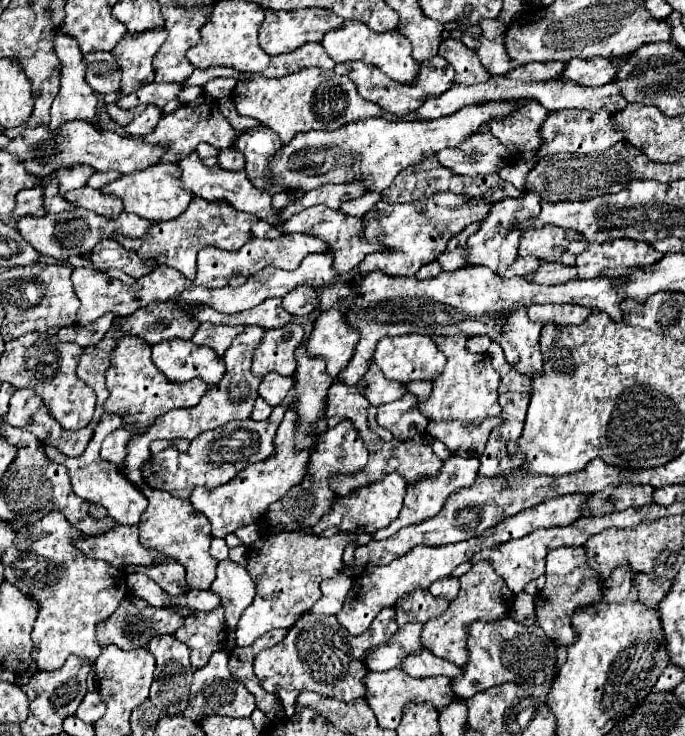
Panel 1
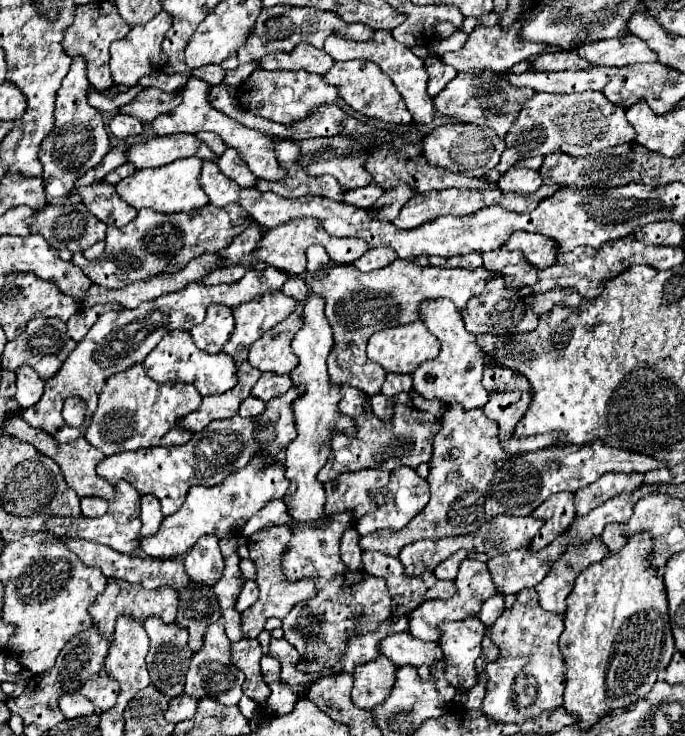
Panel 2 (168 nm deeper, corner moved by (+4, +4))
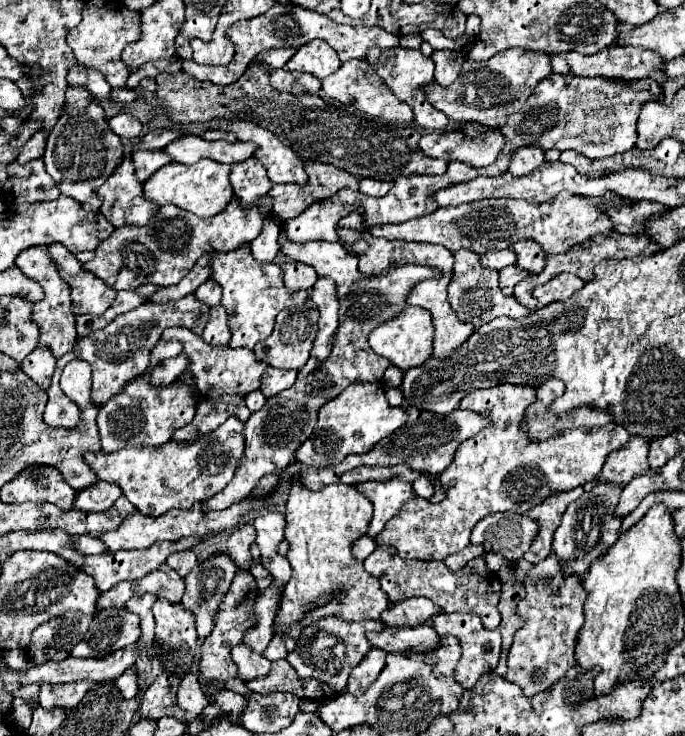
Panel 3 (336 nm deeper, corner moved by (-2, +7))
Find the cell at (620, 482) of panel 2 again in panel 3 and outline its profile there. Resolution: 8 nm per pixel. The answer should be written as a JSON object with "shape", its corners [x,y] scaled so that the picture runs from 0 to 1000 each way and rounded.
{"shape":[[[921,596],[907,613],[889,615],[889,624],[883,626],[883,635],[874,645],[872,656],[904,656],[915,659],[927,645],[945,643],[947,629],[945,629],[945,613],[947,613],[947,596]]]}

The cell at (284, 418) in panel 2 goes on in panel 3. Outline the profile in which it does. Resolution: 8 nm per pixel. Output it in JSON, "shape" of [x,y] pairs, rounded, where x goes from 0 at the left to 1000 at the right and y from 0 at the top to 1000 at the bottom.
{"shape":[[[410,303],[407,317],[407,336],[416,349],[425,355],[448,357],[466,368],[466,376],[483,376],[492,385],[492,406],[495,406],[495,444],[489,450],[489,463],[483,471],[483,482],[469,493],[466,488],[454,485],[445,499],[436,501],[434,518],[428,526],[410,531],[407,537],[390,542],[387,553],[364,567],[358,575],[358,624],[352,624],[352,635],[346,635],[346,645],[328,662],[328,667],[320,667],[311,678],[299,681],[299,694],[323,694],[328,689],[337,689],[340,683],[349,683],[352,678],[364,675],[364,667],[375,662],[384,645],[401,643],[407,637],[416,637],[422,629],[431,626],[431,613],[442,605],[445,596],[460,583],[463,561],[466,556],[489,542],[507,523],[512,520],[556,520],[562,501],[571,496],[562,485],[547,482],[536,469],[536,455],[545,444],[553,439],[562,439],[580,423],[591,417],[591,406],[597,395],[618,379],[638,376],[641,371],[615,363],[615,360],[588,360],[568,368],[559,368],[550,376],[533,376],[521,368],[521,349],[507,344],[498,330],[477,330],[477,327],[457,327],[457,330],[428,330],[416,325]]]}

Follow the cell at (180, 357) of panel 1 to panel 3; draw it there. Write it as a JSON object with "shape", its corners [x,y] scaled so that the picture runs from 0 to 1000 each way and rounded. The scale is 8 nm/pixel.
{"shape":[[[264,444],[241,447],[235,461],[241,461],[241,463],[258,461],[258,463],[264,463],[270,469],[267,480],[273,480],[276,488],[279,488],[276,504],[282,507],[288,529],[293,531],[296,539],[317,542],[323,537],[337,537],[337,534],[343,534],[343,537],[364,537],[364,534],[378,529],[381,510],[393,499],[390,493],[381,493],[372,485],[372,480],[366,474],[361,474],[361,471],[352,471],[352,474],[337,474],[331,469],[328,471],[311,471],[311,469],[299,466],[293,458],[282,455],[276,447],[264,447]]]}

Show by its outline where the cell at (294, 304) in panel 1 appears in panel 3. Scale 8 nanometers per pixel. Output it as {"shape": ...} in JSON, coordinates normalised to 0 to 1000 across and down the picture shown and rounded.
{"shape":[[[419,355],[410,360],[410,365],[413,365],[413,385],[422,393],[448,393],[451,395],[463,382],[463,371],[451,360]]]}

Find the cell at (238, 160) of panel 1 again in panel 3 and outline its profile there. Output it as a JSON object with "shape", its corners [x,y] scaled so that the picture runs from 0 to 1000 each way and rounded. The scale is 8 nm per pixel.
{"shape":[[[361,216],[361,219],[337,224],[337,227],[340,227],[337,251],[355,281],[372,279],[381,268],[387,268],[393,262],[396,246],[390,240],[387,227],[375,216]]]}

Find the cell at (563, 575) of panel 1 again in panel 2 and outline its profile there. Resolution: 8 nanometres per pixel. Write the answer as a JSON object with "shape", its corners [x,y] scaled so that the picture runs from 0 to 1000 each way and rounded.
{"shape":[[[866,731],[857,739],[828,745],[810,761],[810,769],[804,769],[799,785],[793,785],[793,791],[781,796],[790,826],[799,832],[822,834],[828,826],[825,813],[836,802],[842,780],[851,777],[857,769],[880,761],[883,753],[886,742],[880,742],[877,731]]]}

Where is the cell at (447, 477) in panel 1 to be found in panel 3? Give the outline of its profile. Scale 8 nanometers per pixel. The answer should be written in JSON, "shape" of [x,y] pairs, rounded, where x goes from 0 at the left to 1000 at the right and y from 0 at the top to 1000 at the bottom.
{"shape":[[[571,651],[562,656],[547,656],[547,654],[533,654],[533,656],[521,656],[515,659],[521,662],[521,667],[527,667],[547,689],[542,713],[539,713],[539,727],[547,730],[559,721],[562,711],[585,692],[585,686],[606,675],[603,659],[585,654],[585,651]]]}

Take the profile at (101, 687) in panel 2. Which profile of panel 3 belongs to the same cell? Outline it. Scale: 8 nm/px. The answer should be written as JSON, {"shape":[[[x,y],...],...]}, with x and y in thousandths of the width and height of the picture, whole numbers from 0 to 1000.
{"shape":[[[185,909],[171,925],[168,931],[174,933],[174,939],[180,942],[182,950],[194,950],[203,942],[203,928],[200,928],[200,914],[194,909]]]}

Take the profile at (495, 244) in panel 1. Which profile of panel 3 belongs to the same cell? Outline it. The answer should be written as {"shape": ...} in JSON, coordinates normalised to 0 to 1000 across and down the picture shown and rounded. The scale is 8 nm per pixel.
{"shape":[[[758,200],[746,211],[743,235],[752,238],[752,240],[761,240],[761,238],[769,238],[772,232],[784,230],[790,221],[796,221],[796,208],[790,202],[784,202],[784,200]]]}

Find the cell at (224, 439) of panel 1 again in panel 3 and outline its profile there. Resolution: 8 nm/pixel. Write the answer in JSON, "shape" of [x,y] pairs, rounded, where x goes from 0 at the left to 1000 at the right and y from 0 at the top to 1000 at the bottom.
{"shape":[[[334,567],[314,586],[285,596],[282,602],[247,599],[235,607],[197,607],[168,615],[124,615],[127,632],[145,651],[165,654],[180,664],[180,673],[209,700],[238,700],[250,689],[279,692],[288,681],[302,681],[317,673],[340,651],[343,635],[355,621],[355,575]]]}

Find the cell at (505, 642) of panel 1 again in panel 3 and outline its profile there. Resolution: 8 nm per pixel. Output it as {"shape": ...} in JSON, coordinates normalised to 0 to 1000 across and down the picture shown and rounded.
{"shape":[[[641,833],[629,841],[632,846],[632,855],[641,860],[641,863],[661,863],[670,868],[673,874],[673,895],[667,898],[667,906],[664,906],[664,920],[667,925],[673,928],[676,936],[688,936],[696,923],[708,914],[717,914],[723,906],[726,906],[726,898],[728,898],[728,857],[720,855],[708,855],[699,836],[693,833]]]}

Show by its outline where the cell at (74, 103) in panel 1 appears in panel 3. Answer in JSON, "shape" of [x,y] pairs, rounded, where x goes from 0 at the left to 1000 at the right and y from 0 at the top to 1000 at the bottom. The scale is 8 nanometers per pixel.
{"shape":[[[133,137],[130,145],[121,148],[109,145],[101,154],[89,156],[89,162],[72,178],[72,189],[63,211],[69,235],[80,243],[86,260],[98,268],[112,270],[136,289],[145,289],[147,281],[147,270],[139,262],[142,254],[153,249],[153,243],[171,230],[177,216],[180,216],[180,194],[159,175],[153,151],[142,137]]]}

